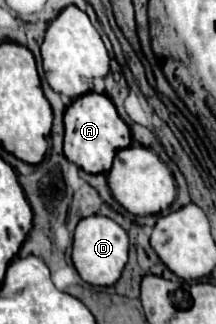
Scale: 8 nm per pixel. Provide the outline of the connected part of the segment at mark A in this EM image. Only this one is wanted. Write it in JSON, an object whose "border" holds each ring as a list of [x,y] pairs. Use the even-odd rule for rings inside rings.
{"border":[[[84,93],[64,111],[64,155],[86,173],[108,173],[116,151],[130,145],[130,129],[120,119],[114,103],[100,93]]]}

